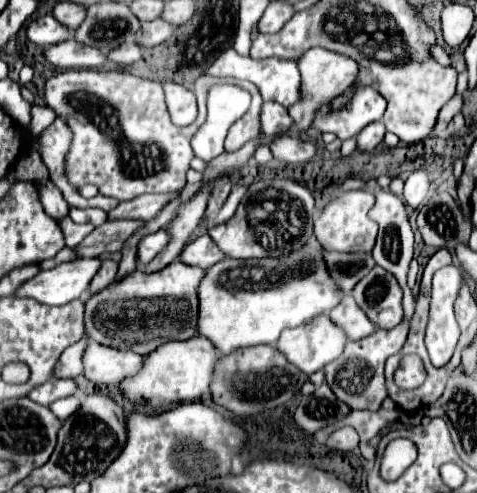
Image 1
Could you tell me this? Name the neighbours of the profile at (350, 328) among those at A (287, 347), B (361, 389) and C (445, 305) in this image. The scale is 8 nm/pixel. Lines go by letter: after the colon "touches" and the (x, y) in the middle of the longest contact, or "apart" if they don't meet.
A: touches (339, 326)
B: touches (364, 338)
C: apart

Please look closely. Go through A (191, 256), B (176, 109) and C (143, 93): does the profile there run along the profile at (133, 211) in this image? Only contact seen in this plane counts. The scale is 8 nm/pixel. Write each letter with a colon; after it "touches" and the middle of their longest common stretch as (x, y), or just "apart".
A: apart
B: apart
C: touches (149, 194)

